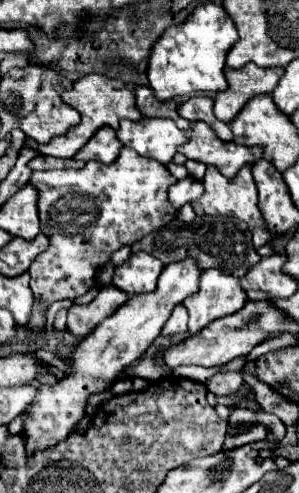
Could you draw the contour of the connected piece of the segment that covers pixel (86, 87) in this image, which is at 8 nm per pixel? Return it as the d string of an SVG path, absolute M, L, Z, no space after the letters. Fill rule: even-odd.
M90 74L90 76L82 76L74 82L74 88L70 92L62 92L62 100L66 104L70 104L72 108L76 108L82 116L82 122L72 128L72 132L68 132L66 136L60 136L60 138L54 138L52 142L40 146L32 140L26 140L28 146L36 148L40 154L46 154L46 156L58 156L58 158L72 158L92 136L98 128L102 128L104 124L112 126L114 130L118 130L118 124L120 120L140 120L140 118L130 118L130 116L142 116L134 104L134 92L126 88L126 84L118 78L108 78L108 76L102 76L102 74Z

